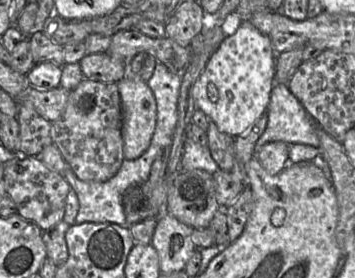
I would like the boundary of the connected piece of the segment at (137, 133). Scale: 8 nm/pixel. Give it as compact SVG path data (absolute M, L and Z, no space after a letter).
M127 75L117 83L122 106L123 156L139 158L150 146L156 127L157 107L147 82Z

